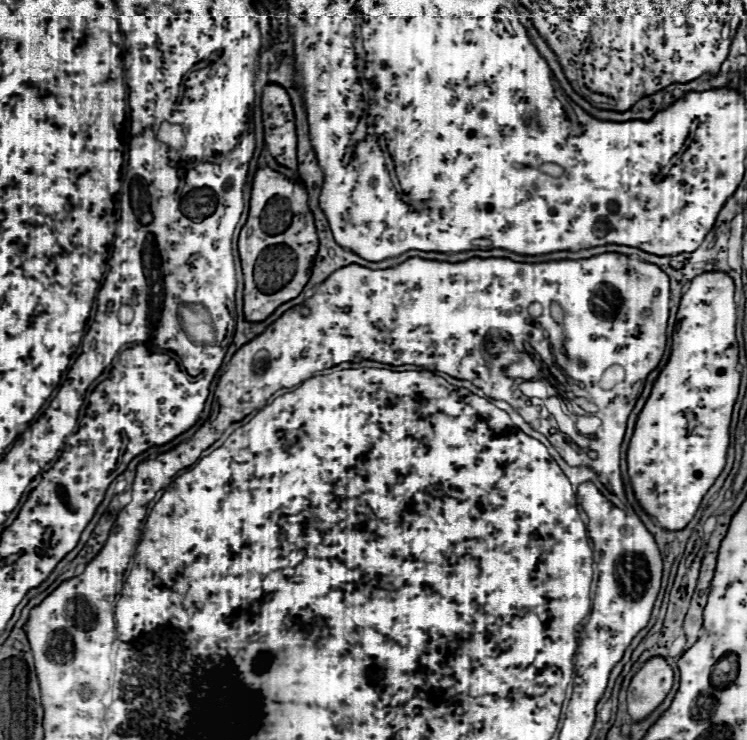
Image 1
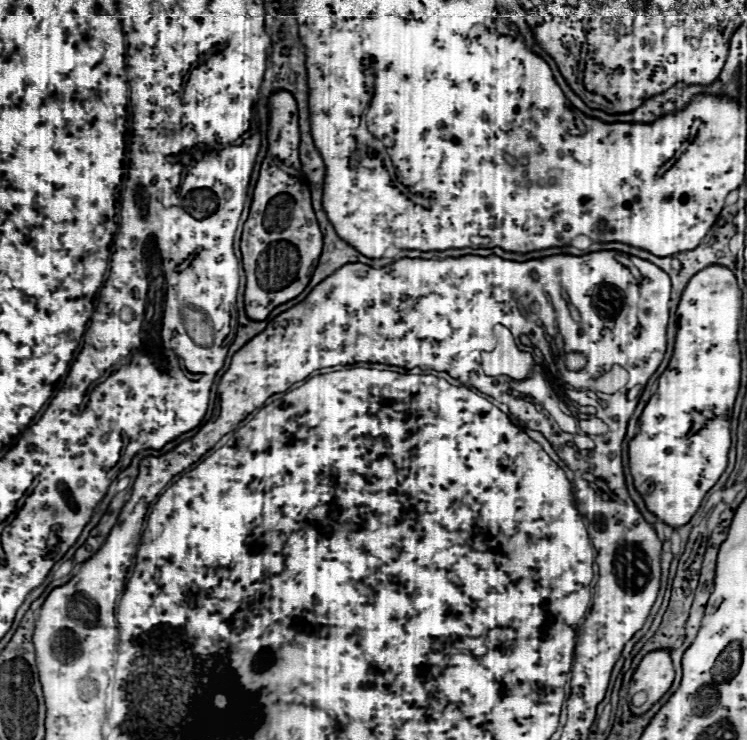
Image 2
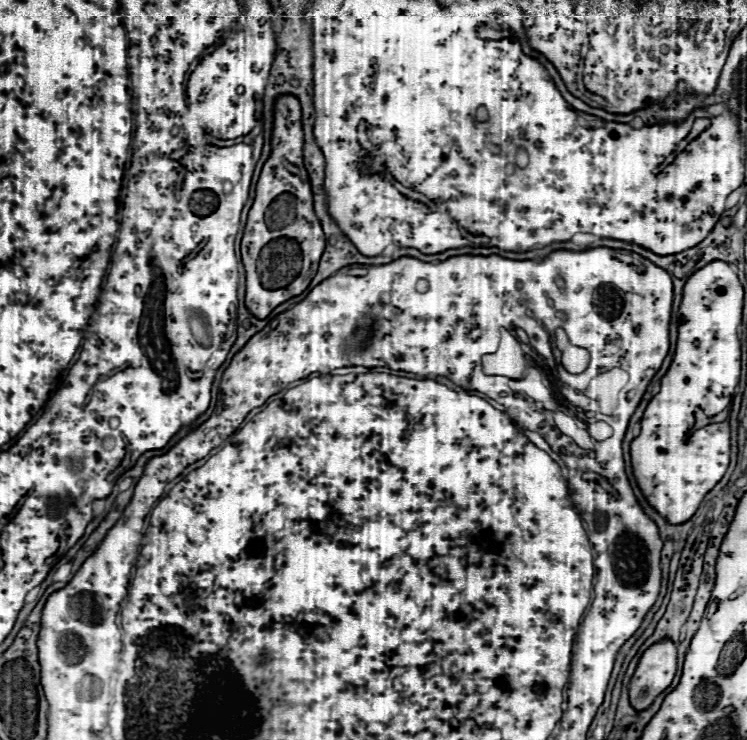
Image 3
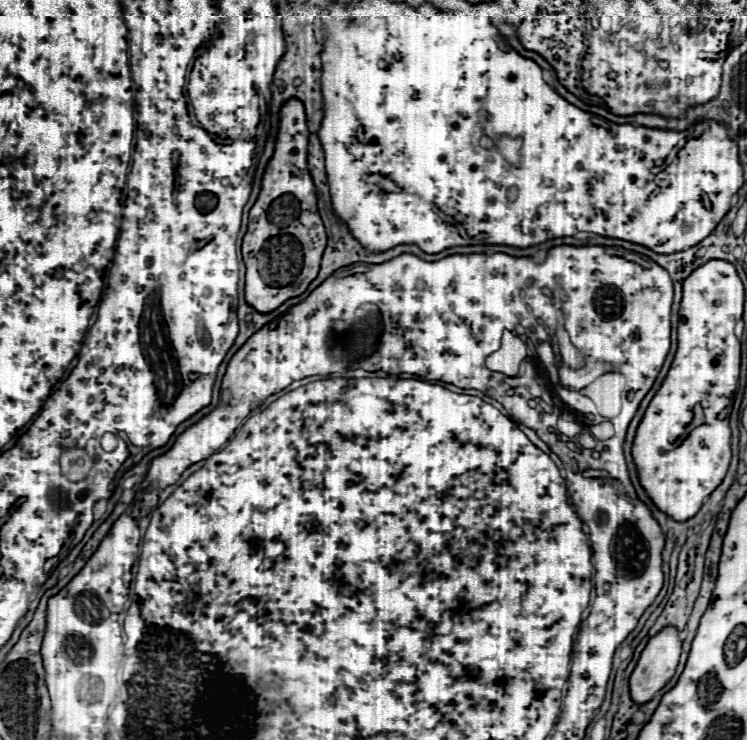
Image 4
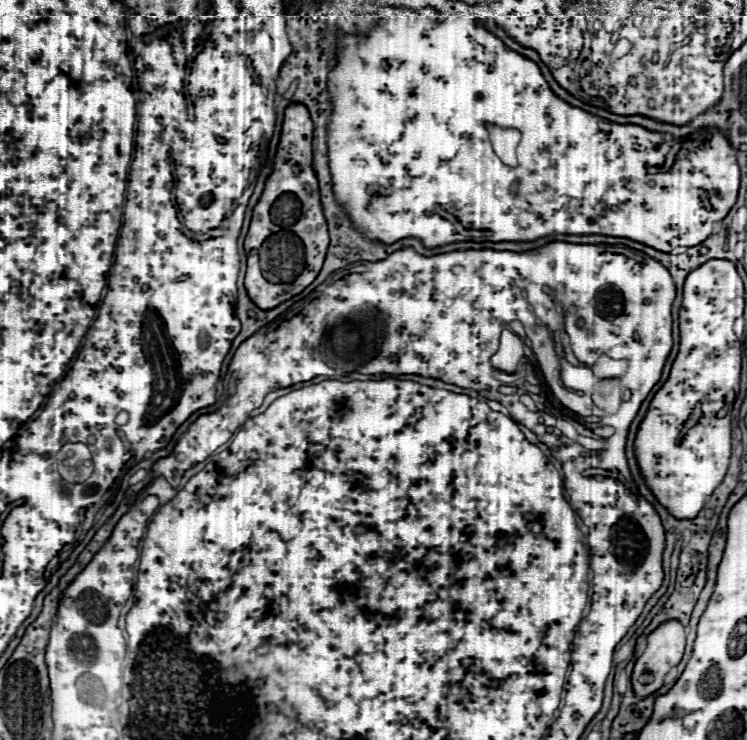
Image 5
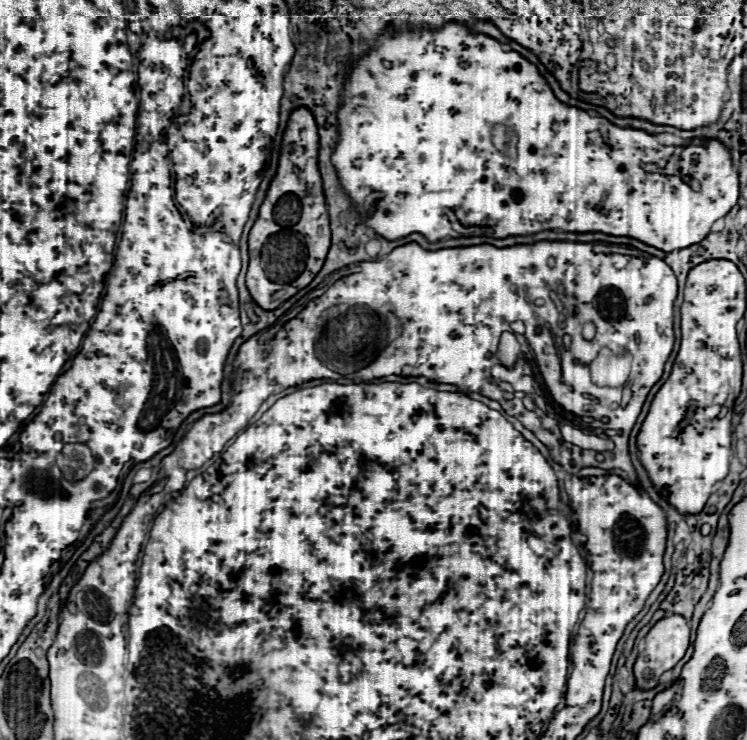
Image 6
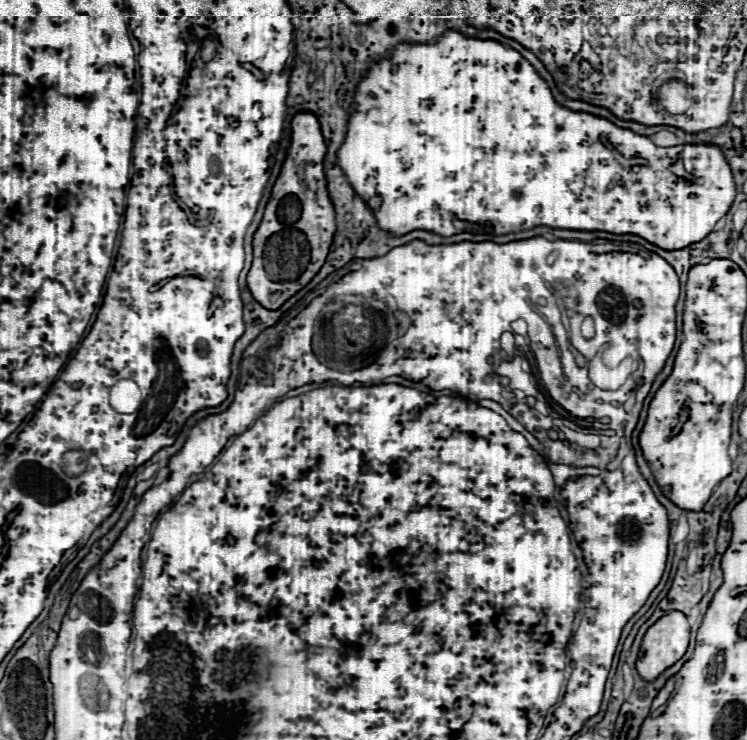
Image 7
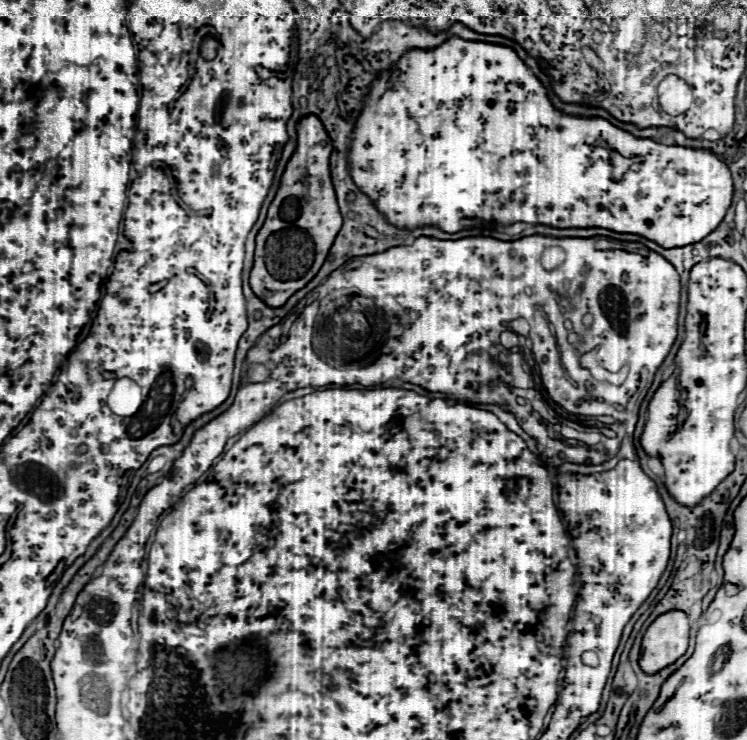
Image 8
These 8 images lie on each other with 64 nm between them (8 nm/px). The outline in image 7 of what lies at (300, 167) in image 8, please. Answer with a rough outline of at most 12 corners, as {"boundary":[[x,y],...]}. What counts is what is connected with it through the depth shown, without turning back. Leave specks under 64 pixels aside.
{"boundary":[[298,112],[254,232],[246,278],[280,308],[318,274],[336,232],[326,144]]}

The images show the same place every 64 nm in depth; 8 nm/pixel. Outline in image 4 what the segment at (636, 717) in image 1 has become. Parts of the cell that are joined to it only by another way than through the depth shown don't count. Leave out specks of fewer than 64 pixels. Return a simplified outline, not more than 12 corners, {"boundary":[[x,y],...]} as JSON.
{"boundary":[[676,628],[650,638],[630,676],[630,696],[646,704],[676,672]]}

